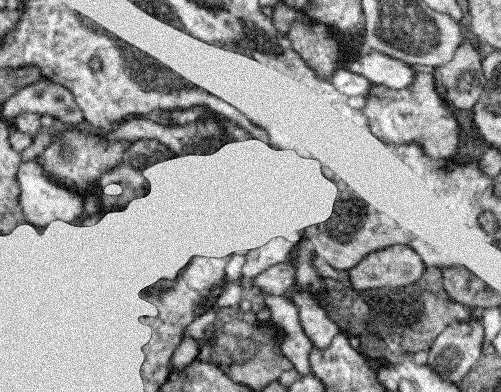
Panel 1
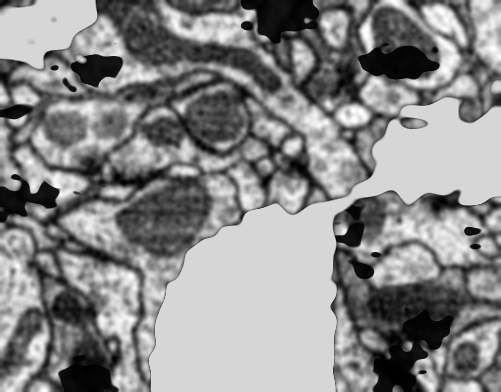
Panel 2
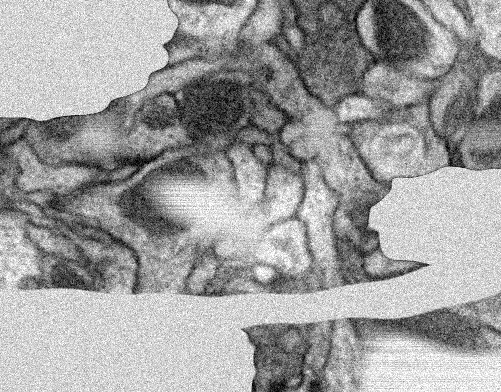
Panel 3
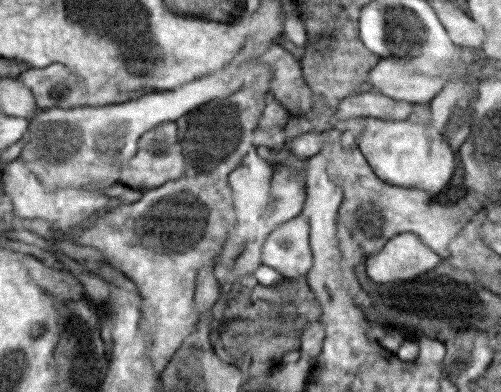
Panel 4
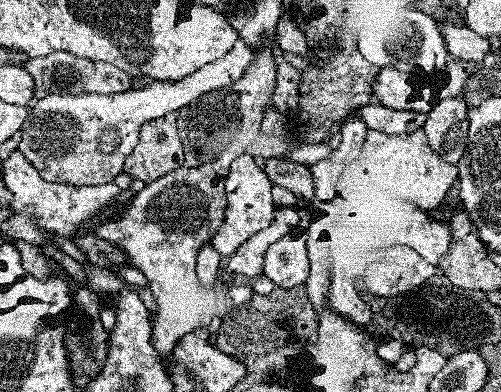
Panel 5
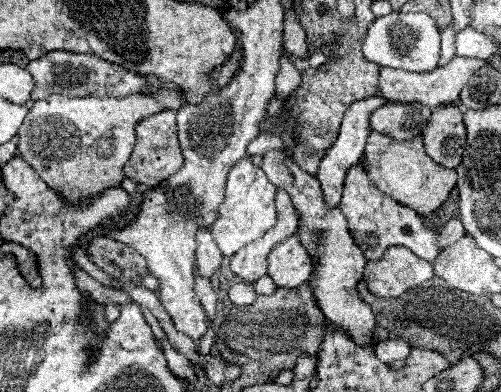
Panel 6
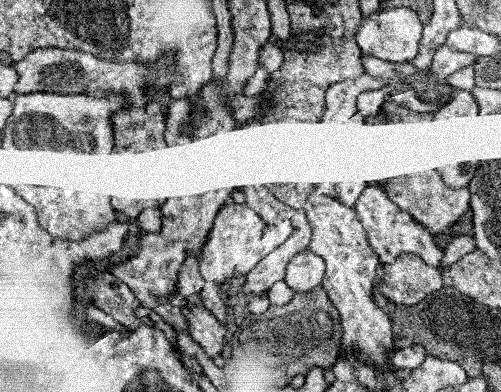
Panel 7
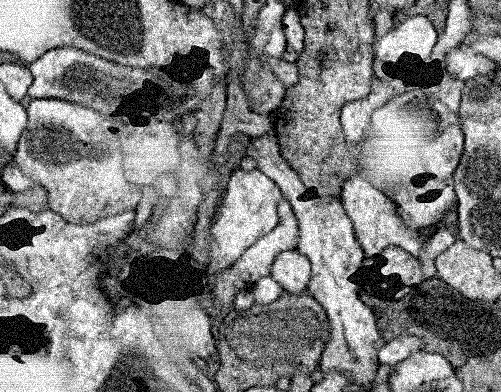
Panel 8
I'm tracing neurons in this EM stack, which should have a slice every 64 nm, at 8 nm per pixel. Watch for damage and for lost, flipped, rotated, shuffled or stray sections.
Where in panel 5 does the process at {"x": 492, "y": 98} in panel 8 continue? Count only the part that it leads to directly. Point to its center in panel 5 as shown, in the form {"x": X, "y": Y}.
{"x": 486, "y": 83}

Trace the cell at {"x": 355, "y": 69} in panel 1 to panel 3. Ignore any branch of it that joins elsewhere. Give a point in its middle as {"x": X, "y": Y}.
{"x": 383, "y": 81}

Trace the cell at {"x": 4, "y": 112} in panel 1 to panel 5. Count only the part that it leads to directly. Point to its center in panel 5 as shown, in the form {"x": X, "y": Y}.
{"x": 60, "y": 73}

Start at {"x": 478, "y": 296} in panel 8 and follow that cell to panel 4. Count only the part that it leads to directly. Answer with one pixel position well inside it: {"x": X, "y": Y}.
{"x": 468, "y": 253}

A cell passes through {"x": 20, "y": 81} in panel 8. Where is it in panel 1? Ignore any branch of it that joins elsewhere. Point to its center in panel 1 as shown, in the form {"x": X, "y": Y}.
{"x": 27, "y": 123}

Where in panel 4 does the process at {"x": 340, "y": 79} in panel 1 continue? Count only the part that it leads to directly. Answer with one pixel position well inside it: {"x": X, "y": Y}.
{"x": 373, "y": 104}

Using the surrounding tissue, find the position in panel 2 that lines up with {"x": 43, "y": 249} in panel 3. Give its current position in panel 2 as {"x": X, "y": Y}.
{"x": 47, "y": 277}

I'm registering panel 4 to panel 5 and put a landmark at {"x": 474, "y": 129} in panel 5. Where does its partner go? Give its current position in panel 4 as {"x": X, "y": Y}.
{"x": 475, "y": 118}

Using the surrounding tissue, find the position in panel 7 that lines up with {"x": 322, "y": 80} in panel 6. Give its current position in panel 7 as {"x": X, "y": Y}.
{"x": 307, "y": 65}

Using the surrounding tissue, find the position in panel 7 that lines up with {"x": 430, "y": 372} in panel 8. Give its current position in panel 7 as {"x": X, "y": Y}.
{"x": 444, "y": 380}

